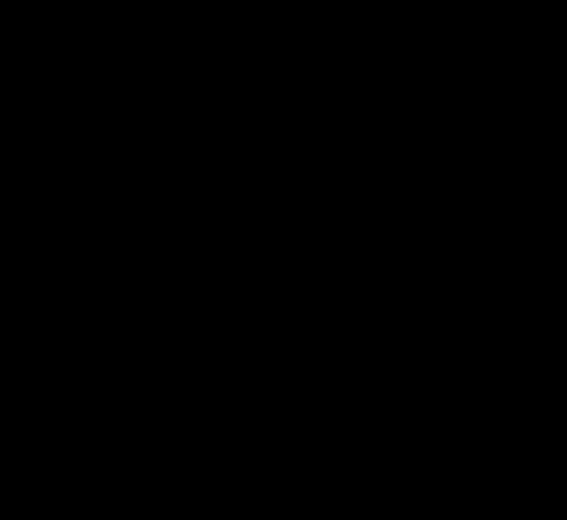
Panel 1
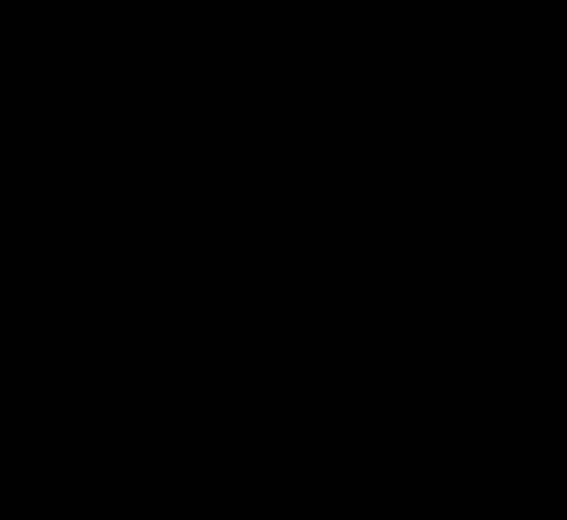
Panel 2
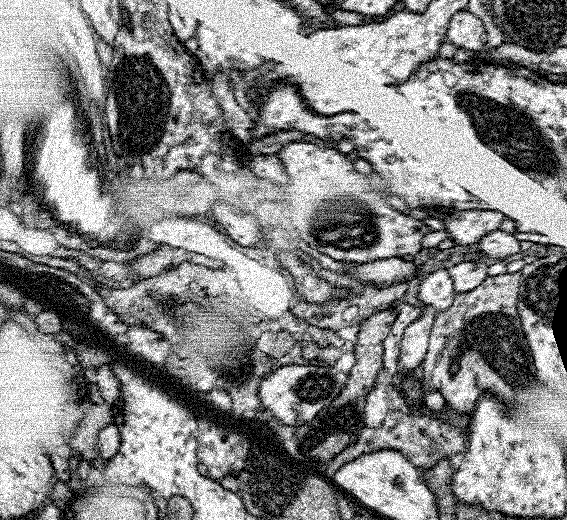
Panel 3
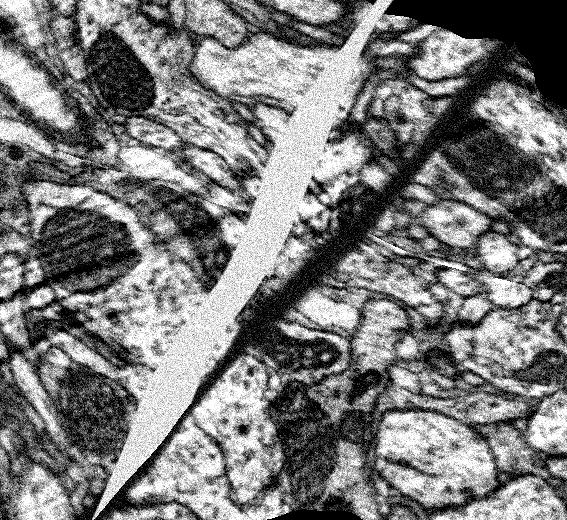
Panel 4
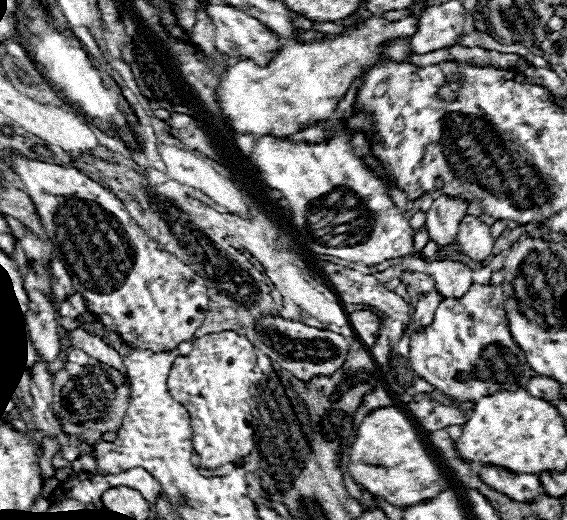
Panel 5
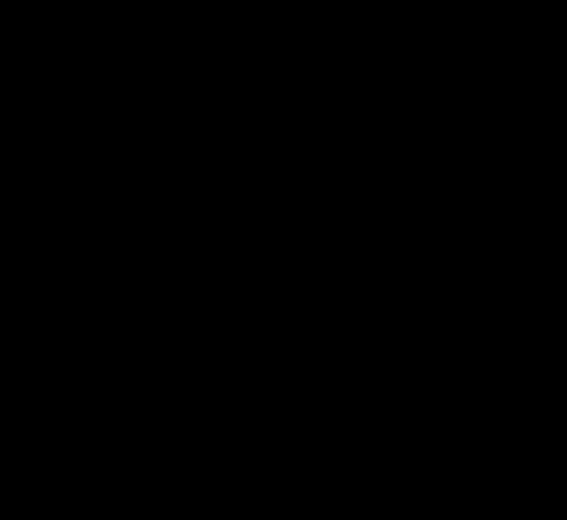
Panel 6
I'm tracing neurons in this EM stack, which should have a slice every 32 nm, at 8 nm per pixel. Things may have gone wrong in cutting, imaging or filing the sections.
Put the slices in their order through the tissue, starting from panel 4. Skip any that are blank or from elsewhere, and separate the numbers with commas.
4, 5, 3

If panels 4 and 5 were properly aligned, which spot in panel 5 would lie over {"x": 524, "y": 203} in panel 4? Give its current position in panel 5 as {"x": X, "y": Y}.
{"x": 488, "y": 177}

